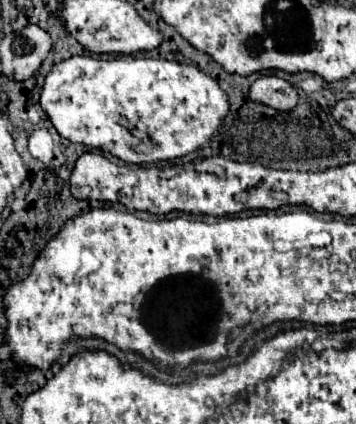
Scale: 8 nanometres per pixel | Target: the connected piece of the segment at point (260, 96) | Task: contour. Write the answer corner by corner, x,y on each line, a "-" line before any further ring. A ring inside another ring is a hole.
264,75
250,85
250,99
278,111
290,111
298,103
298,93
288,81
274,75

